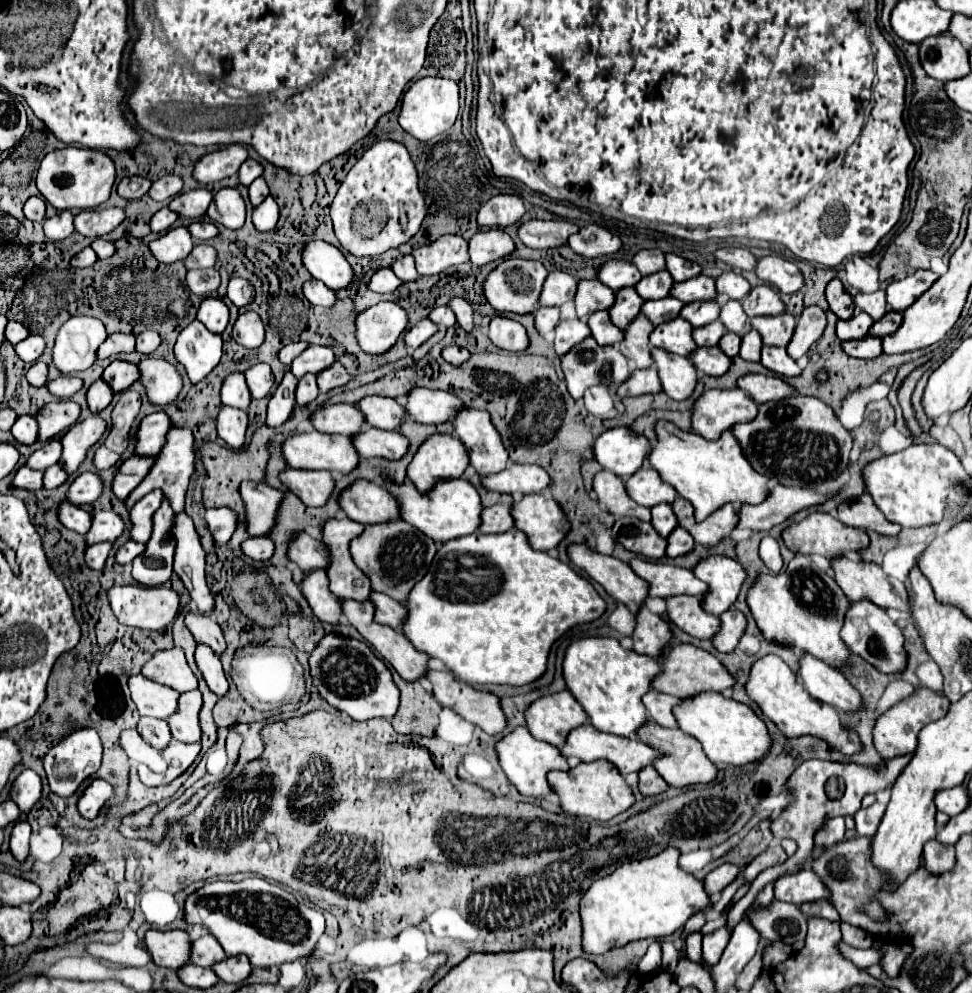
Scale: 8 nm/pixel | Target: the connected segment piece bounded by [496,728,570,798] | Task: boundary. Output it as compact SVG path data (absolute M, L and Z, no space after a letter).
M516 728L512 734L502 738L496 744L496 750L498 750L498 756L500 756L500 766L504 768L508 780L518 788L518 792L522 796L540 798L540 796L554 794L552 786L548 784L546 774L552 772L552 770L562 770L562 772L570 770L568 760L562 756L562 752L558 748L554 748L554 746L550 746L546 742L536 740L526 728Z

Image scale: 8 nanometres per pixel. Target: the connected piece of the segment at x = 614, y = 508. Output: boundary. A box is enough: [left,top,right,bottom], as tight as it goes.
[594,470,650,522]

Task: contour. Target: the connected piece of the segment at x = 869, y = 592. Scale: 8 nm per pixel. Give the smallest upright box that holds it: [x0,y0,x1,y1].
[832,558,908,612]

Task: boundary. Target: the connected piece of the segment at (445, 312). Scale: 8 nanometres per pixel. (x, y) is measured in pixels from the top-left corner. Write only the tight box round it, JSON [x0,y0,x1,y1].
[430,306,456,328]

